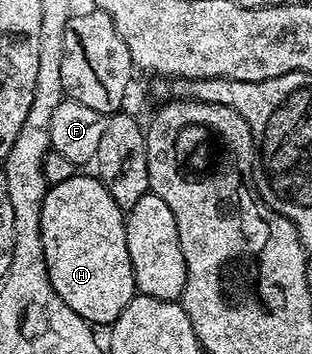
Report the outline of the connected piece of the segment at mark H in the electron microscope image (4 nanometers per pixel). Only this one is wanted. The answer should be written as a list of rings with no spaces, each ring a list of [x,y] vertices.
[[[76,174],[65,182],[48,187],[43,199],[43,209],[39,215],[39,233],[53,290],[57,290],[60,298],[88,324],[110,326],[115,323],[121,310],[129,306],[131,299],[137,295],[137,289],[127,249],[124,209],[119,208],[117,202],[113,202],[103,181],[94,175],[91,176]]]

